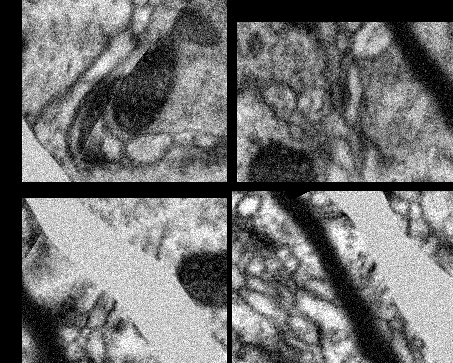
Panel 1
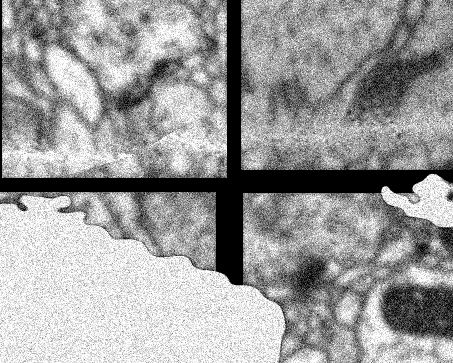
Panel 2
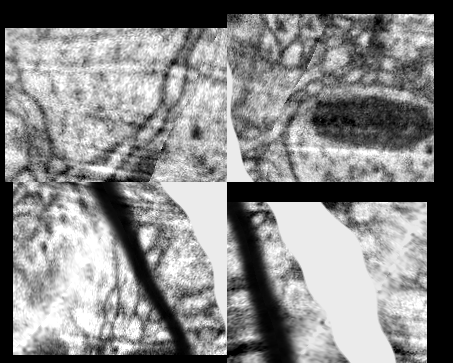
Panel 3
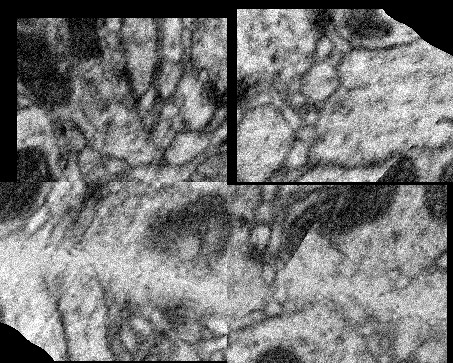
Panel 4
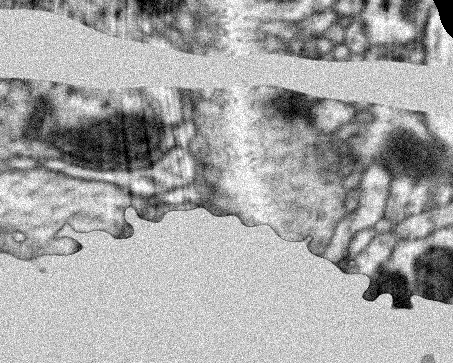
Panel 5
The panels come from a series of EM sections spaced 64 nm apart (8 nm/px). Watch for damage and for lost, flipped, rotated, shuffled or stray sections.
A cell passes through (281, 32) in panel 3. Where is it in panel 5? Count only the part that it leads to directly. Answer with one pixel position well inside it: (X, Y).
(177, 168)

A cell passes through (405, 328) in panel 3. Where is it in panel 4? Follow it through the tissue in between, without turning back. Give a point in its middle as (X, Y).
(260, 145)

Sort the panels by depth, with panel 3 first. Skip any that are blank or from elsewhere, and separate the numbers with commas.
3, 2, 5, 1, 4

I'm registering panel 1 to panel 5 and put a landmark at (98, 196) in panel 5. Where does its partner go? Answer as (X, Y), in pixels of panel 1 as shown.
(60, 86)

